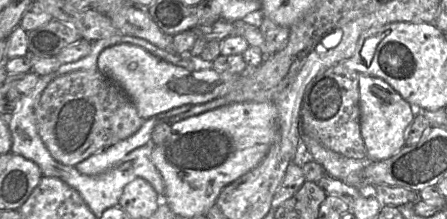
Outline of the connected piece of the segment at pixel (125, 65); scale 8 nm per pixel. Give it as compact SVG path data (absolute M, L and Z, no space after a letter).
M118 44L104 49L98 57L97 70L122 88L144 120L185 104L204 104L222 97L236 88L242 76L218 73L212 68L187 70L132 44Z

